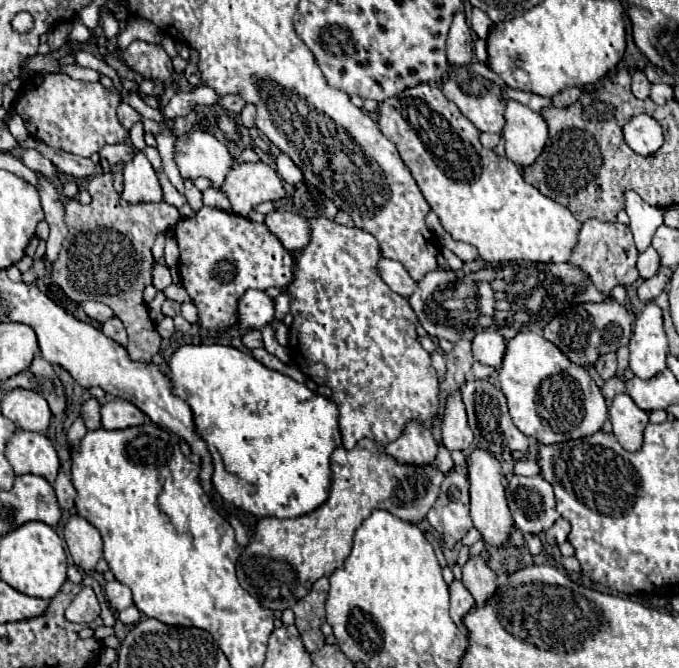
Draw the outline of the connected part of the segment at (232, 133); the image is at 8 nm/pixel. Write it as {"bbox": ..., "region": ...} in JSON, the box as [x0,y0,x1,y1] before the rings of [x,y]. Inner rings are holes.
{"bbox":[216,115,236,141],"region":[[[220,115],[218,121],[216,121],[218,129],[222,131],[222,135],[228,139],[228,141],[236,141],[236,125],[234,121],[228,119],[228,115]]]}

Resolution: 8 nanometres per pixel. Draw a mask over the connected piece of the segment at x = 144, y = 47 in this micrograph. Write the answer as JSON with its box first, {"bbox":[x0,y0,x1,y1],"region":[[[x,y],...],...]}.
{"bbox":[124,41,172,81],"region":[[[134,41],[124,53],[124,61],[128,67],[138,71],[142,77],[158,79],[158,81],[170,81],[172,75],[172,61],[168,53],[160,45]]]}

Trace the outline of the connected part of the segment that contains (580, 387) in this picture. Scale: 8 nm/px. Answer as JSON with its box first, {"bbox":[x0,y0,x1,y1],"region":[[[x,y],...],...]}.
{"bbox":[498,331,606,445],"region":[[[520,331],[508,341],[498,375],[514,425],[544,445],[592,435],[606,421],[604,395],[588,371],[572,363],[552,341],[538,333]]]}

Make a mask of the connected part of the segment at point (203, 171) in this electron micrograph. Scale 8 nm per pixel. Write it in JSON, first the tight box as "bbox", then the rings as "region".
{"bbox":[176,131,234,191],"region":[[[192,131],[188,141],[176,143],[176,165],[184,179],[206,177],[214,189],[222,191],[224,179],[234,165],[228,147],[206,131]]]}

